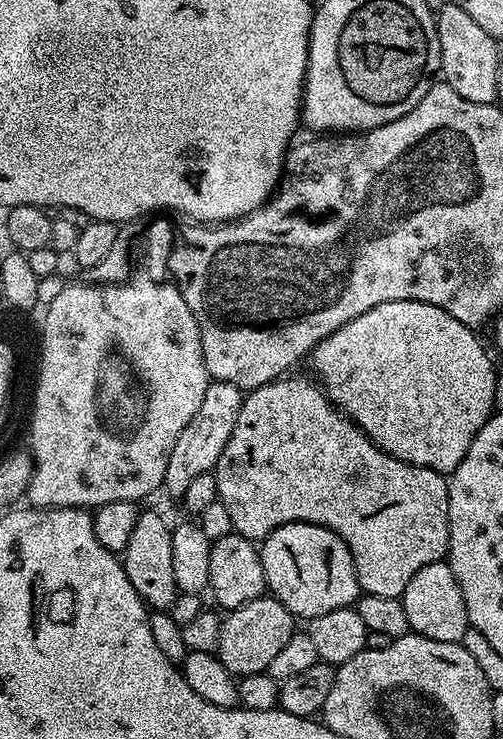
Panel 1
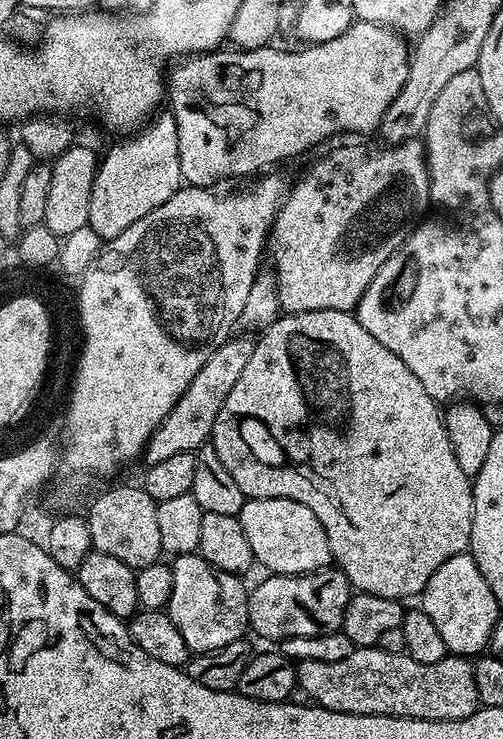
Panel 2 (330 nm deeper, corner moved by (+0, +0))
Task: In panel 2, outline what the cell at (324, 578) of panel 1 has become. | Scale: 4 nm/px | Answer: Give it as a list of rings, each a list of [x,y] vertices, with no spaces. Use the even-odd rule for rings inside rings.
[[[290,498],[245,499],[239,518],[242,531],[250,542],[250,550],[254,550],[255,563],[268,568],[264,570],[269,573],[301,576],[333,563],[330,542],[326,538],[326,530],[322,530],[322,522],[318,522],[314,510],[310,510],[310,506],[302,506],[302,502],[294,502]]]

